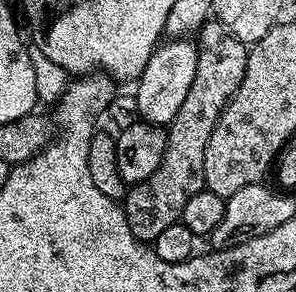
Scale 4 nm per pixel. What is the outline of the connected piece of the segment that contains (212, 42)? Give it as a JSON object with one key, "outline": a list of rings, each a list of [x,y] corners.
{"outline":[[[206,22],[195,41],[195,80],[191,80],[191,88],[187,88],[187,100],[183,100],[179,112],[175,112],[175,120],[168,127],[169,139],[163,160],[159,168],[147,176],[147,180],[128,187],[129,195],[123,198],[127,224],[133,235],[146,244],[152,243],[165,228],[180,222],[183,204],[187,204],[192,194],[205,189],[203,152],[207,148],[207,140],[211,140],[211,132],[215,132],[215,124],[239,88],[247,68],[247,46],[236,39],[221,22]]]}

